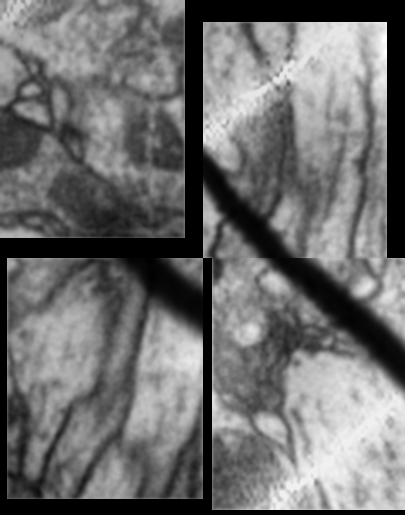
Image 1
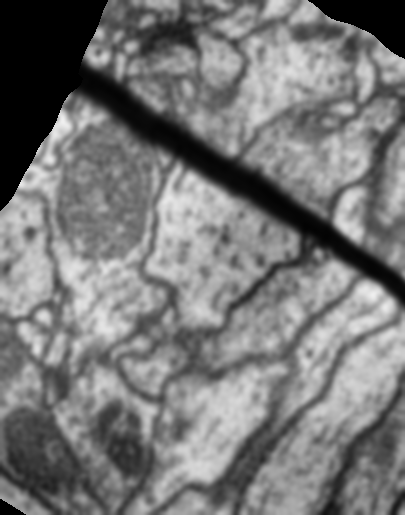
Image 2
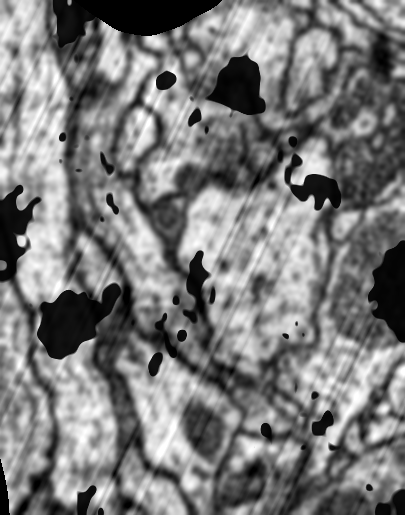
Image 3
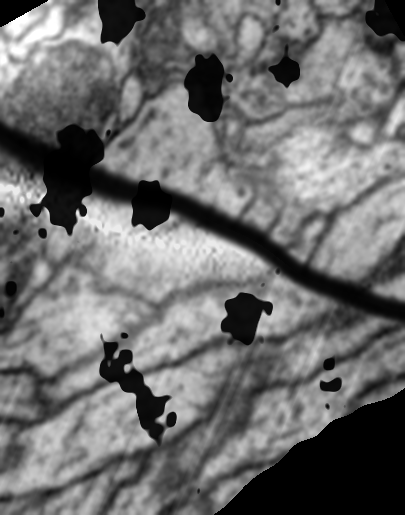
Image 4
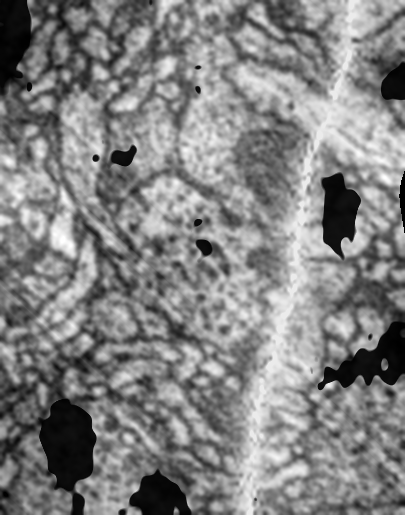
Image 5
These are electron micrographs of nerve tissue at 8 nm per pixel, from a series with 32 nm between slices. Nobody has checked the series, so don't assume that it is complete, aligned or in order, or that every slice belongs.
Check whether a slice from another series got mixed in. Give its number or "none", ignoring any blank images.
5

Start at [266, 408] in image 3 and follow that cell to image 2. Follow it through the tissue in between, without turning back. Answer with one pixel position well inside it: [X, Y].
[150, 375]

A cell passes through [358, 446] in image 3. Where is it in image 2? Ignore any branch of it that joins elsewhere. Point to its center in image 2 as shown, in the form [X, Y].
[57, 355]

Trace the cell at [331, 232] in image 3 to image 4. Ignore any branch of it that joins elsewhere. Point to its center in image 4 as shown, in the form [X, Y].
[133, 92]

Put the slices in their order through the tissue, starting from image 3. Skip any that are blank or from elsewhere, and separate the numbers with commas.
3, 2, 1, 4

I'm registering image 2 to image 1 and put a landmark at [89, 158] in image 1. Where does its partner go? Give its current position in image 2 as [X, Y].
[56, 410]

